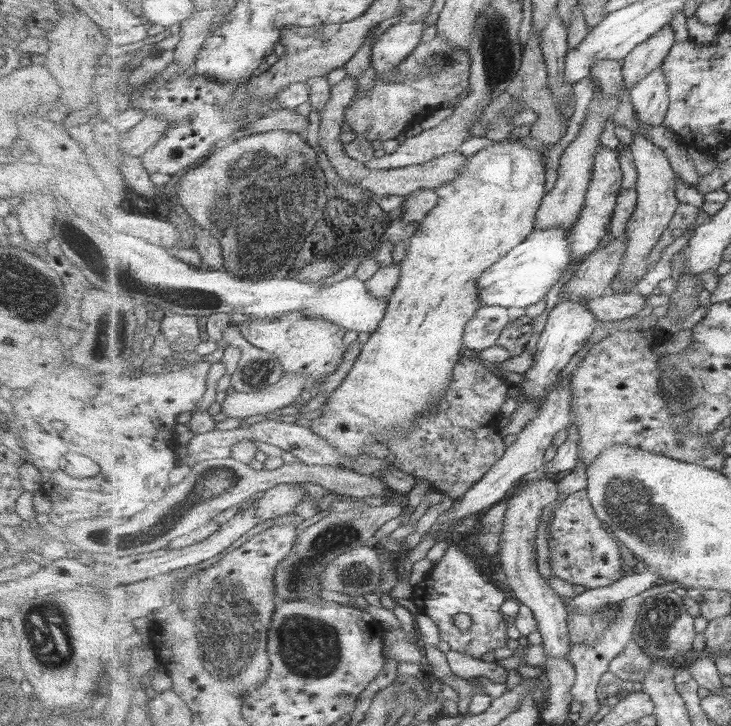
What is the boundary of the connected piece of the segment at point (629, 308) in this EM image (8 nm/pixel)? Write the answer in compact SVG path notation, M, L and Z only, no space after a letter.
M611 292L609 295L588 299L587 305L597 320L615 322L631 318L647 308L647 297L637 292Z

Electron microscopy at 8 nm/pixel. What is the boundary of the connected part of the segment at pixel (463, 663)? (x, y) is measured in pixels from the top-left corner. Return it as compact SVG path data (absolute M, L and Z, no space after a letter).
M449 650L446 655L449 666L457 676L470 680L487 677L494 683L499 684L507 682L507 672L509 670L497 665L495 662L485 662L461 651Z

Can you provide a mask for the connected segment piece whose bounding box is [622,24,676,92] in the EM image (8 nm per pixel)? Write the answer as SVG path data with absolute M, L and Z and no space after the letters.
M669 24L629 53L622 60L625 75L623 92L631 92L631 88L651 74L652 70L661 67L675 44L675 30Z

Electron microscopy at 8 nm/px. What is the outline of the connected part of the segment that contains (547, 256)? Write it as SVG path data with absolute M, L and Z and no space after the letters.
M549 228L549 230L535 230L525 243L517 246L499 262L485 270L483 275L477 279L479 286L479 302L481 306L503 306L503 308L526 308L531 304L537 304L547 290L551 290L559 278L565 274L573 262L569 233L572 228Z

